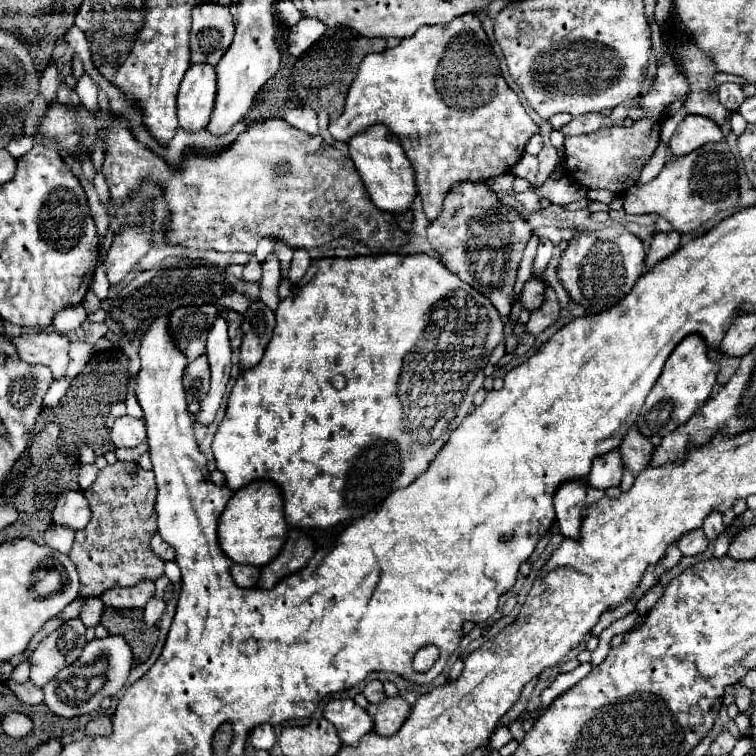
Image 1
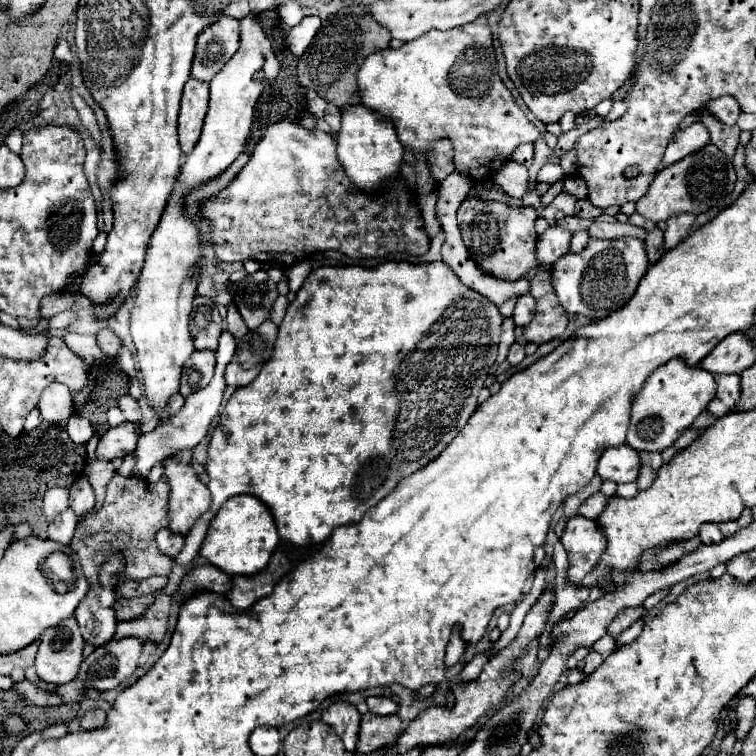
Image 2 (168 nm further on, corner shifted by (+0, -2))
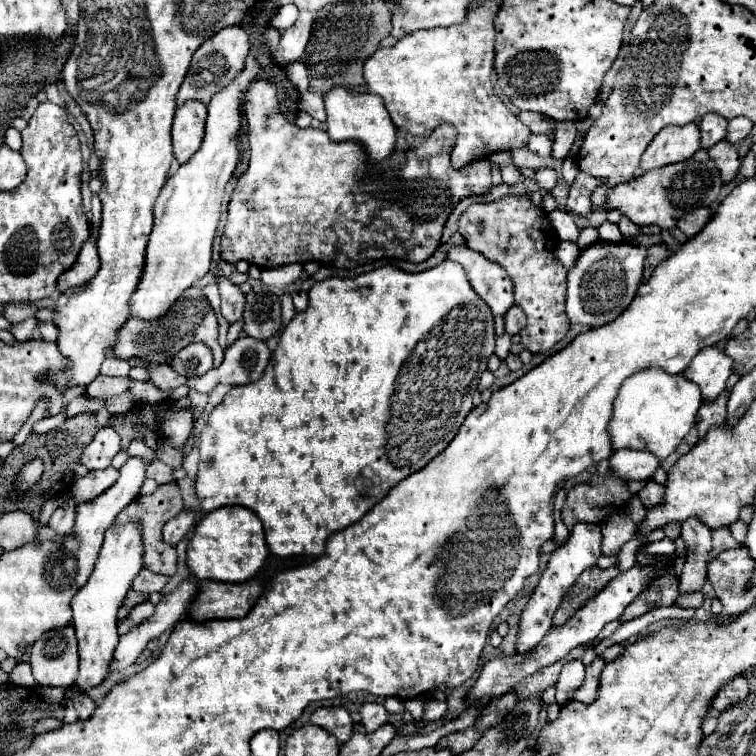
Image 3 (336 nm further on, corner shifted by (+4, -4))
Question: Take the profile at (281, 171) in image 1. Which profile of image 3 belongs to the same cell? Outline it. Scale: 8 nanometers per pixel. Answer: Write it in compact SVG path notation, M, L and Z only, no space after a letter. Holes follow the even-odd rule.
M256 80L250 84L250 88L246 90L246 98L244 98L244 118L246 118L246 128L248 128L248 140L250 140L250 166L248 170L240 176L238 186L232 192L230 204L228 204L228 216L226 216L226 226L224 226L224 234L220 240L220 256L224 262L228 264L236 264L240 260L246 260L250 264L256 264L260 268L278 268L284 264L292 264L292 262L310 262L310 260L318 260L324 262L326 266L334 266L334 268L354 268L358 264L366 264L378 258L404 258L408 262L424 262L430 254L434 254L434 250L440 246L440 236L442 236L442 226L448 218L448 214L452 212L452 208L458 204L460 198L472 196L472 194L486 194L492 188L492 176L490 176L490 162L488 160L478 160L468 164L466 168L454 170L450 166L450 154L454 148L454 128L452 126L438 126L434 130L434 134L430 134L418 148L412 148L408 152L400 154L392 154L390 158L386 158L384 162L380 162L380 170L376 164L376 174L374 170L370 170L370 162L362 150L362 146L358 146L356 142L330 142L328 134L324 130L314 130L314 128L298 128L296 124L290 124L286 120L284 114L280 114L279 100L276 98L276 88L272 86L272 82L268 80Z

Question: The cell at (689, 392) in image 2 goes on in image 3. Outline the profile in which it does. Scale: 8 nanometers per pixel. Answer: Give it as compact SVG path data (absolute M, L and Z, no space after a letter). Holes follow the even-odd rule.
M650 368L630 376L622 384L614 402L614 414L610 422L614 450L646 450L656 458L666 460L696 424L700 404L700 388L684 374L666 374L662 368Z

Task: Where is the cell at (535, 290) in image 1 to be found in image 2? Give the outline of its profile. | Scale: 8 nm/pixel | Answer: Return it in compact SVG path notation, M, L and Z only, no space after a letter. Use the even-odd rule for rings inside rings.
M530 294L520 296L518 302L516 302L516 308L514 308L514 316L512 316L514 324L516 326L526 326L532 320L534 310L536 310L536 300Z

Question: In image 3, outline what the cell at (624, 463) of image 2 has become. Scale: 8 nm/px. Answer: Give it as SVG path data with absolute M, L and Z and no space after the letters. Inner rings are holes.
M616 450L610 456L610 470L622 480L650 480L654 470L660 466L654 454L638 450Z

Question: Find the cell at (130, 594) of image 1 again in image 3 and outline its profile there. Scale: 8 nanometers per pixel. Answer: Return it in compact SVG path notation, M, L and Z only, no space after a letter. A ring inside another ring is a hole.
M142 570L142 572L134 578L134 582L132 582L132 590L136 590L136 592L146 592L146 594L150 594L150 592L162 592L162 588L166 586L166 582L168 582L168 576L154 574L154 572L150 572L150 570Z

